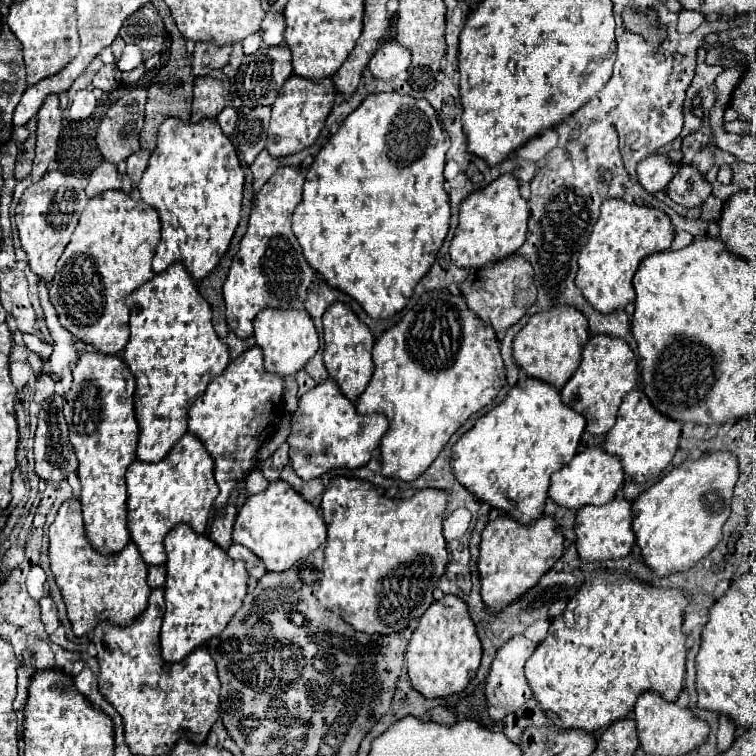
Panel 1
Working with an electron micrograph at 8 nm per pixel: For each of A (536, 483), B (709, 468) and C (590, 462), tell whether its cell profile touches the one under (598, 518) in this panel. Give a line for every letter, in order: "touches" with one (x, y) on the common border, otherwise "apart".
A: apart
B: touches (631, 523)
C: touches (595, 504)

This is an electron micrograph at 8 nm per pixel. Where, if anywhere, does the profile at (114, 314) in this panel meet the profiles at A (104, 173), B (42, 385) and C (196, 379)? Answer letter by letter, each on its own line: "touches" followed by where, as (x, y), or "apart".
A: touches (105, 191)
B: apart
C: touches (129, 312)

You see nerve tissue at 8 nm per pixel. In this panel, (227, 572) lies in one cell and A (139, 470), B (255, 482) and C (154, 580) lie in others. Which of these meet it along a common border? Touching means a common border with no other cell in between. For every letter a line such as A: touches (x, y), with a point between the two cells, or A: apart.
A: touches (171, 529)
B: apart
C: touches (165, 576)

